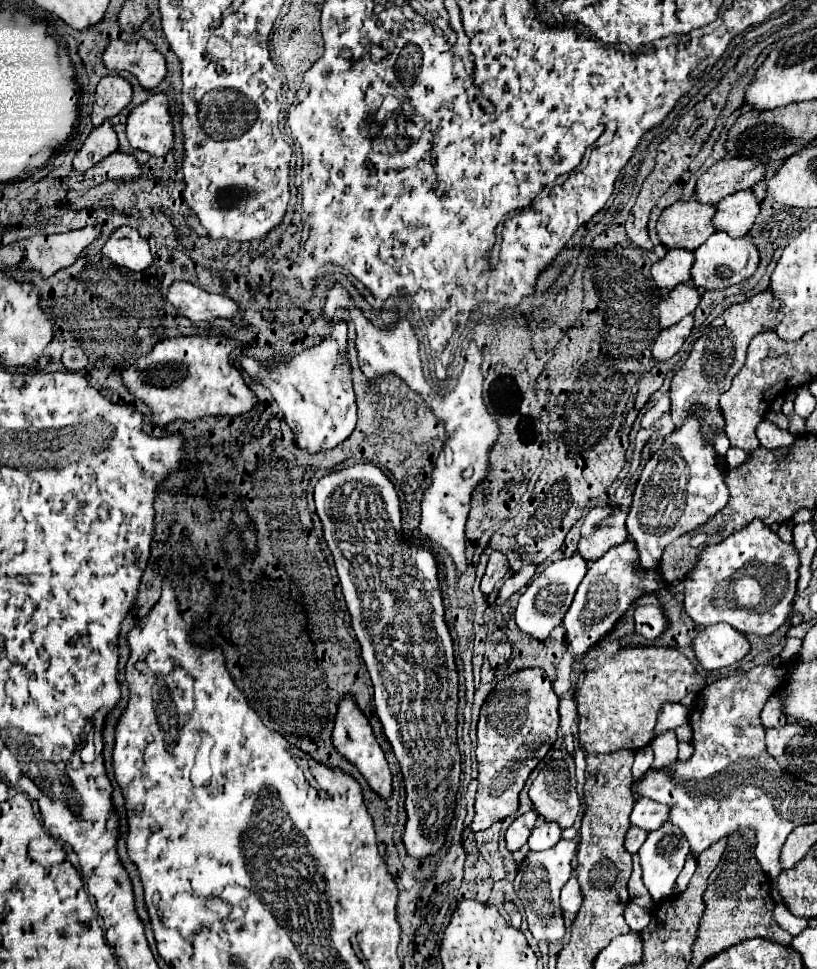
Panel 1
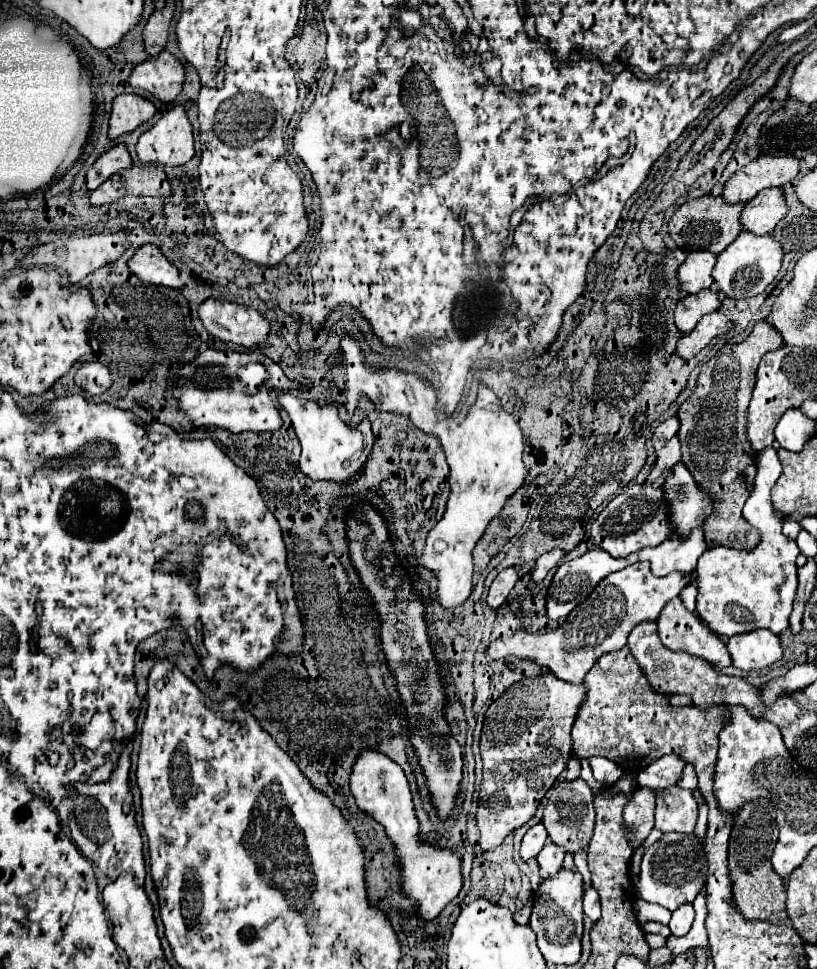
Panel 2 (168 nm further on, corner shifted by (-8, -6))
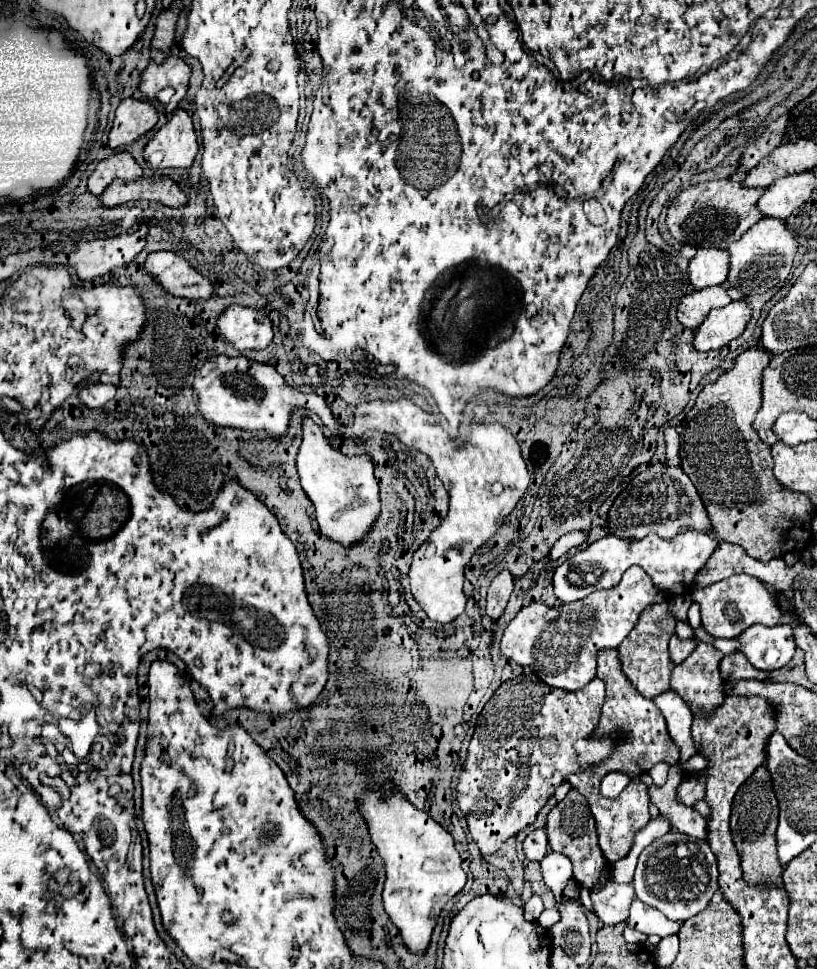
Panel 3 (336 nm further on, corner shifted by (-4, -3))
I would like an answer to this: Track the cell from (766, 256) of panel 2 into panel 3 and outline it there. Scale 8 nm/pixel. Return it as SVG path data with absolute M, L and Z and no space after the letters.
M764 217L754 227L750 227L738 241L734 241L728 247L728 253L730 253L728 285L742 291L744 295L756 295L768 291L770 287L782 287L788 281L788 269L792 269L796 241L784 221Z

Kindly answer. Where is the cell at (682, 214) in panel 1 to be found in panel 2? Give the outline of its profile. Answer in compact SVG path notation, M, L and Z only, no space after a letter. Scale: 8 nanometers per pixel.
M700 196L700 198L684 202L674 212L674 216L668 222L668 234L678 244L678 248L684 250L684 252L708 250L712 254L720 254L742 232L742 228L744 228L742 222L740 222L742 210L744 210L742 202L726 204L726 200L722 196Z

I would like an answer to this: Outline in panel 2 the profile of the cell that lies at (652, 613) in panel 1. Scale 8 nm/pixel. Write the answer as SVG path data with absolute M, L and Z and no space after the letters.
M674 598L672 602L666 604L666 608L662 610L660 618L656 620L658 624L658 634L660 634L660 640L666 648L670 650L682 650L682 652L688 652L688 654L694 654L706 662L710 662L712 666L716 668L726 668L726 666L732 666L730 662L730 652L726 650L726 644L720 640L720 636L716 636L694 612L686 610L686 606L682 604L682 598Z

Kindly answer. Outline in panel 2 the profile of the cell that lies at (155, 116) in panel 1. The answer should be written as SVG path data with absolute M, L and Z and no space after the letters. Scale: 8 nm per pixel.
M174 106L140 136L136 144L140 162L182 166L194 156L194 136L190 120L182 106Z

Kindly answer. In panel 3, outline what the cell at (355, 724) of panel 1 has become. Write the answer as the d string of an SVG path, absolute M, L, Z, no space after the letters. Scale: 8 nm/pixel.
M392 779L362 789L358 793L358 811L384 861L384 909L392 923L398 925L406 947L412 953L424 953L442 907L460 893L466 883L466 873L462 871L462 859L454 847L454 839L428 813L416 809Z

